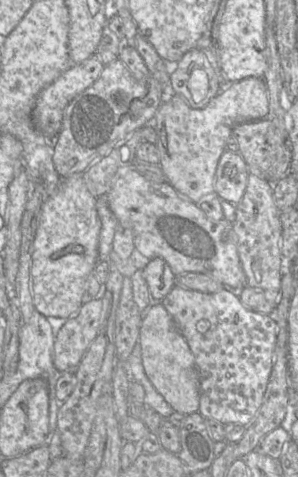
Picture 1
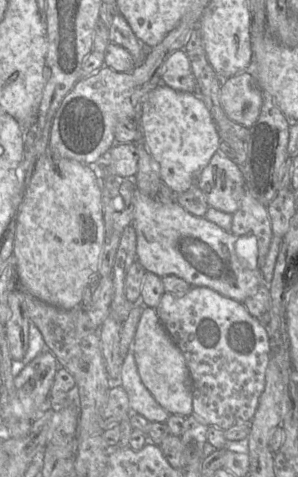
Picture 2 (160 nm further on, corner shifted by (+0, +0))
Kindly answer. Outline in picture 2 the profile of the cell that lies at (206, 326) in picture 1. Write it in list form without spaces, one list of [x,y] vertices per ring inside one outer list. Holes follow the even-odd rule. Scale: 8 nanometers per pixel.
[[[203,286],[191,287],[191,289],[183,296],[175,296],[171,293],[165,292],[155,309],[164,328],[183,354],[189,369],[192,380],[192,415],[195,415],[195,417],[201,422],[209,426],[217,427],[223,431],[235,425],[250,424],[256,412],[260,395],[265,387],[265,373],[271,355],[271,341],[267,326],[262,325],[256,318],[254,318],[246,310],[243,303],[225,297],[213,289]]]

